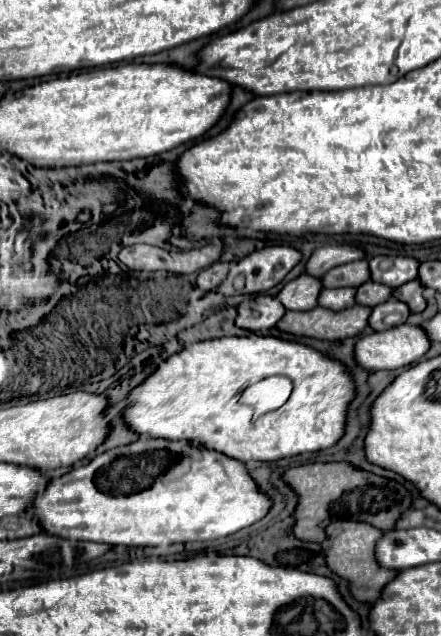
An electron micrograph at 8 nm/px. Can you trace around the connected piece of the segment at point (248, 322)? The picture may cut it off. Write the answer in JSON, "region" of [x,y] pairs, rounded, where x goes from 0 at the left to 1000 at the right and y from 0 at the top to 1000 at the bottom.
{"region":[[[587,462],[542,478],[537,509],[578,525],[605,525],[615,516],[624,516],[628,503],[642,494],[646,481],[637,481],[637,475],[628,475],[624,465]]]}

